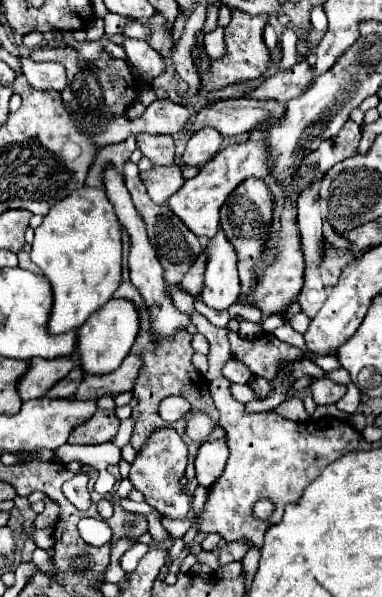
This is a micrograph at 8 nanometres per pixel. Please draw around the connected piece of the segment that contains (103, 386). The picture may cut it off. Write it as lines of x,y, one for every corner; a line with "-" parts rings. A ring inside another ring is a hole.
128,354
116,372
110,372
106,376
84,376
74,394
74,400
98,400
102,396
132,392
140,366
142,360
138,360
138,356
134,354

